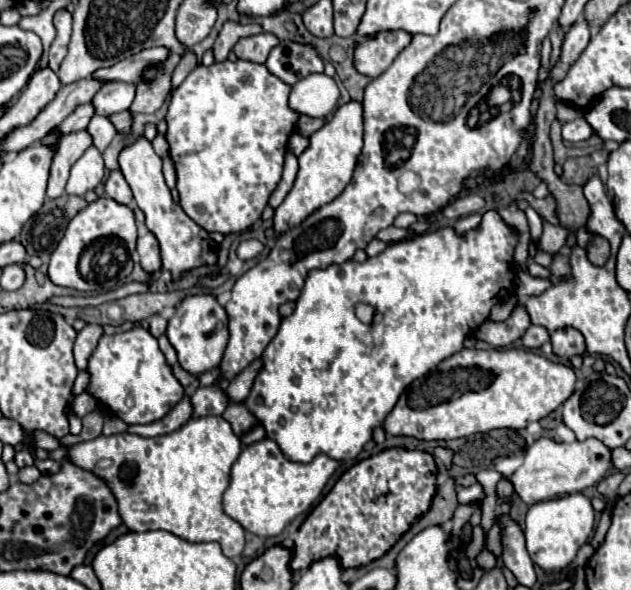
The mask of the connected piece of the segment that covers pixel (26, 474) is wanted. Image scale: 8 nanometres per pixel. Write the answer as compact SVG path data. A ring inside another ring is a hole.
M27 466L27 468L21 468L21 470L19 470L19 480L21 480L23 484L33 484L39 476L41 476L41 472L39 472L35 466Z

